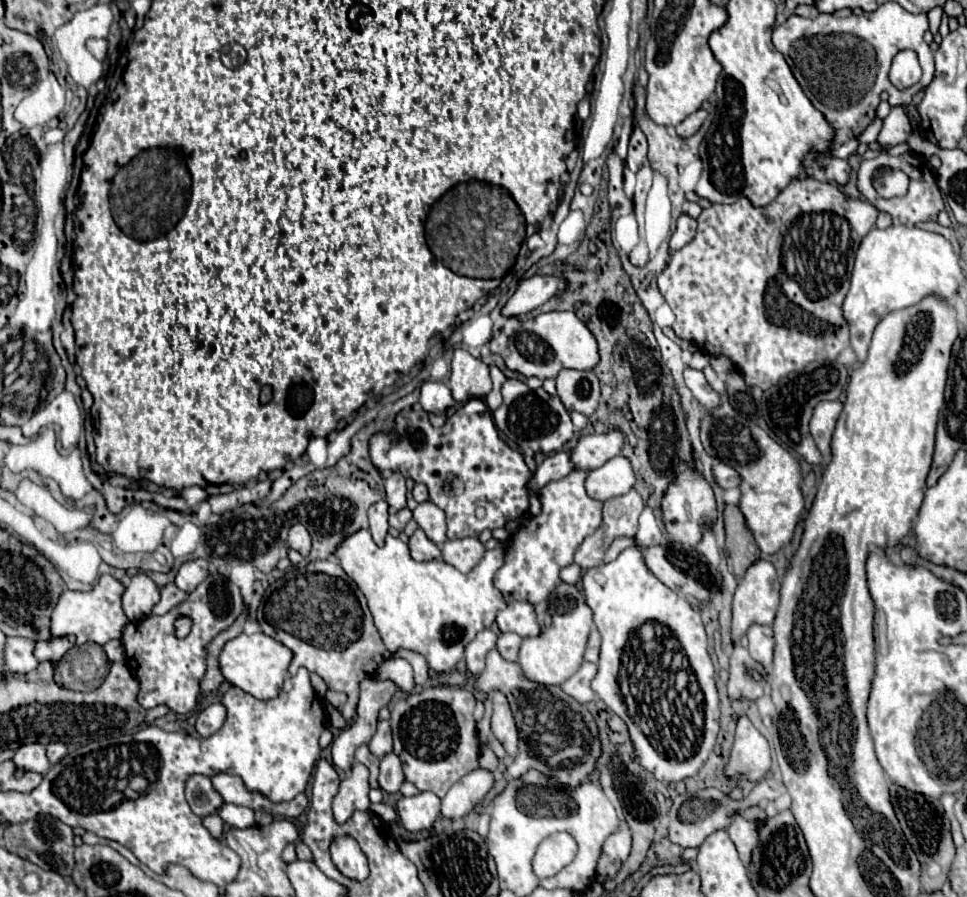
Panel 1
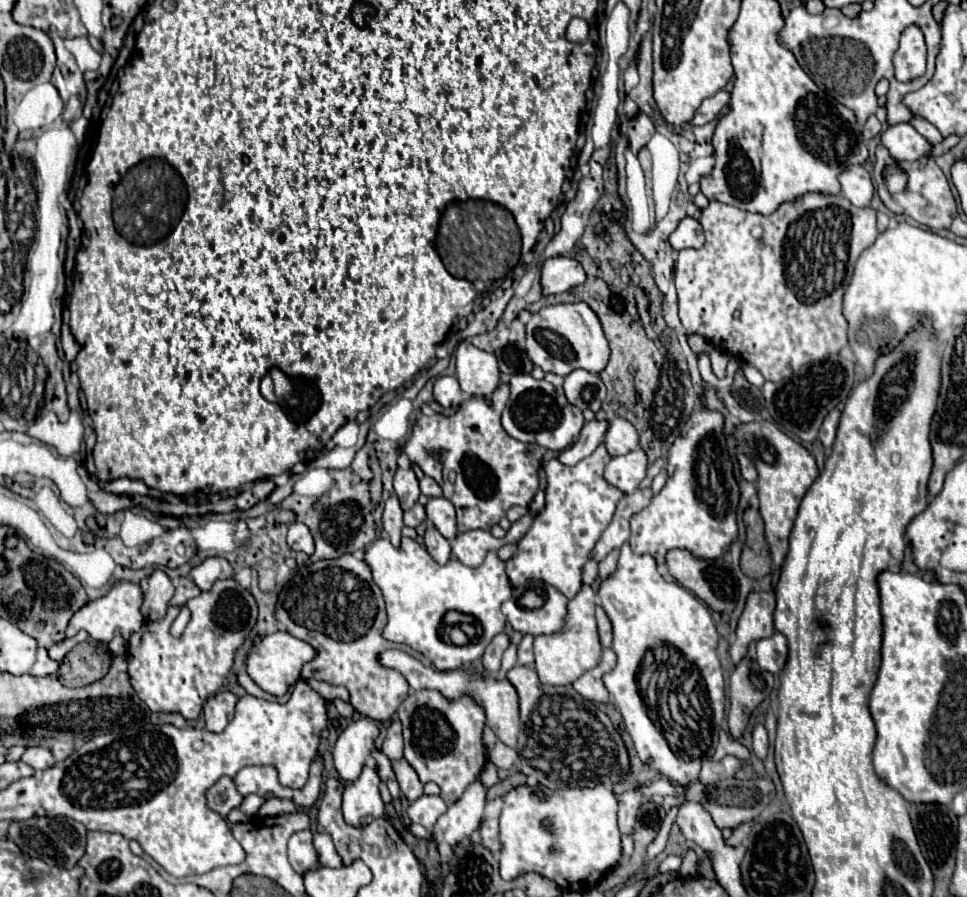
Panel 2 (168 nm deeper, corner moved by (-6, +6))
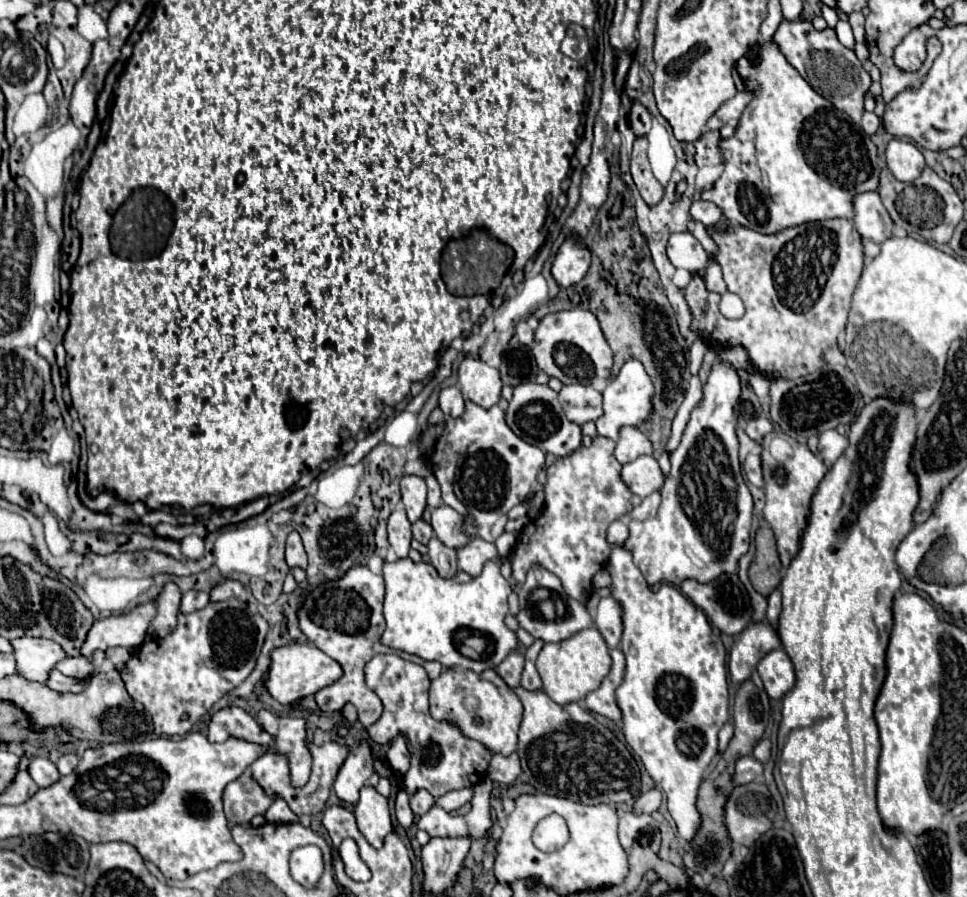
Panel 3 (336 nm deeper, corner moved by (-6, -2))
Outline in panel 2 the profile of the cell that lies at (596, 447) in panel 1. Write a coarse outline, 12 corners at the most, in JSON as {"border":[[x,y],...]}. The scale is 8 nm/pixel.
{"border":[[613,419],[605,431],[609,455],[637,449],[639,435],[625,419]]}

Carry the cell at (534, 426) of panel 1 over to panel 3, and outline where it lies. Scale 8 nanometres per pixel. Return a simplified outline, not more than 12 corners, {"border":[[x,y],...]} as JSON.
{"border":[[517,385],[507,425],[557,457],[581,447],[549,385]]}

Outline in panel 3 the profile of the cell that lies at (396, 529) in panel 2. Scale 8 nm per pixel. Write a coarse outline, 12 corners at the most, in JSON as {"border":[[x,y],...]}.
{"border":[[403,505],[387,521],[389,543],[399,559],[409,555],[413,535]]}

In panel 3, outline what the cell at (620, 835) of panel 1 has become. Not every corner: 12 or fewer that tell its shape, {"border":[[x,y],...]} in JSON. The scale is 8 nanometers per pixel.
{"border":[[655,789],[635,801],[635,813],[653,813],[661,807],[663,795]]}

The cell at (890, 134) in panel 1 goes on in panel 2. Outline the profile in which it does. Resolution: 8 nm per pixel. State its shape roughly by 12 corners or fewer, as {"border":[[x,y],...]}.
{"border":[[911,123],[889,125],[881,143],[897,161],[931,153]]}

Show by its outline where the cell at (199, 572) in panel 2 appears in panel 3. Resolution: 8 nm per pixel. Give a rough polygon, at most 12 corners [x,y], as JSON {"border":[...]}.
{"border":[[227,579],[211,589],[211,601],[239,597],[243,585]]}

